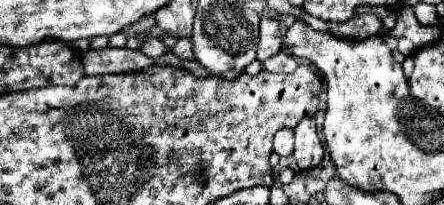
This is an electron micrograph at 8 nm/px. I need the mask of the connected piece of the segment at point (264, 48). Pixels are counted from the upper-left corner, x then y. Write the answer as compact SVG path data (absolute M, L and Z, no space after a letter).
M262 18L260 20L260 38L258 38L258 60L272 58L282 48L282 36L278 20L274 18Z

